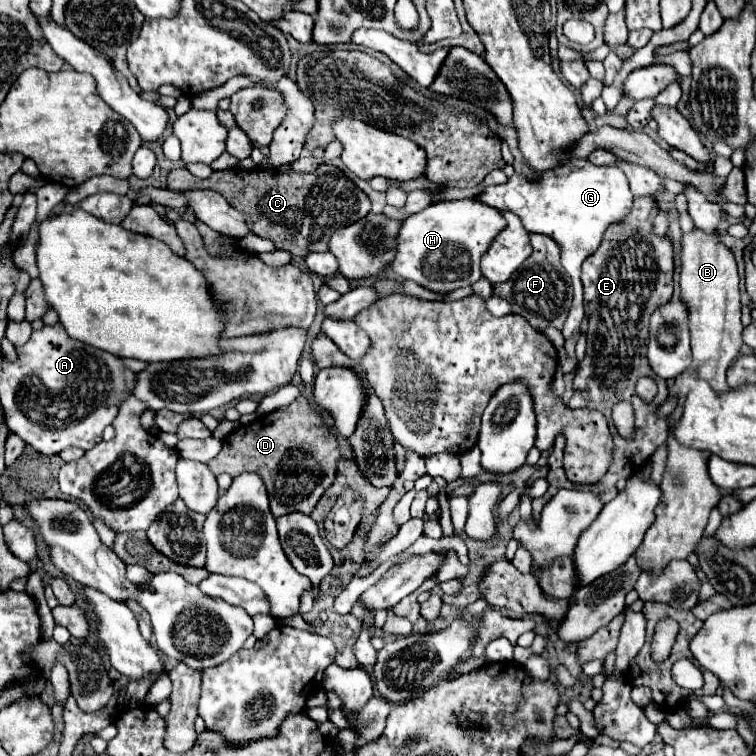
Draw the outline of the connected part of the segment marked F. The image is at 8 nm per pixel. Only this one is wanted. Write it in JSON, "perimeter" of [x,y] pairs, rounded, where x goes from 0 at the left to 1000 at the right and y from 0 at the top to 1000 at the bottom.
{"perimeter":[[[702,310],[702,325],[705,336],[687,352],[687,357],[671,373],[655,376],[652,389],[668,394],[676,402],[679,415],[692,418],[713,439],[718,439],[726,431],[742,437],[753,415],[758,392],[755,370],[750,370],[750,360],[745,360],[742,352],[742,331],[734,323],[734,317],[718,310]]]}

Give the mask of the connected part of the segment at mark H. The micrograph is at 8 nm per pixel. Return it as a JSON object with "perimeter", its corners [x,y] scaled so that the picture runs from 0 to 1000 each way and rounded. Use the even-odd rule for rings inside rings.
{"perimeter":[[[631,262],[570,270],[533,291],[528,304],[528,328],[517,354],[530,368],[549,370],[552,376],[583,389],[623,378],[639,365],[636,339],[668,299],[671,291],[660,278]]]}

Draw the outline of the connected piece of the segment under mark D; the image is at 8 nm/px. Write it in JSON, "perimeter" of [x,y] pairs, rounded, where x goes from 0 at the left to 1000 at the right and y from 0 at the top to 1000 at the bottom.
{"perimeter":[[[390,529],[369,540],[364,550],[345,550],[298,577],[292,598],[274,616],[282,627],[343,627],[353,643],[358,677],[369,685],[382,677],[411,680],[427,651],[440,640],[448,606],[446,579],[425,561],[425,550],[411,542],[406,529]]]}

